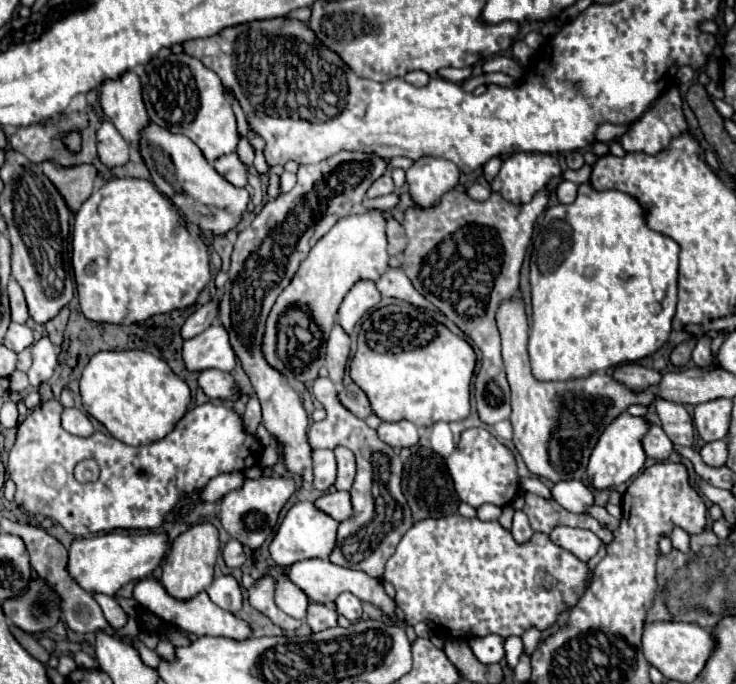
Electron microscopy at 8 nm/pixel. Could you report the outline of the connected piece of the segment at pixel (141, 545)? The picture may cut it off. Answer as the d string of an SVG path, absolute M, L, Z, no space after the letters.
M104 533L88 539L74 539L68 549L68 573L72 579L88 593L114 595L120 587L130 581L140 581L158 567L168 549L166 533L138 533L138 535L120 535Z

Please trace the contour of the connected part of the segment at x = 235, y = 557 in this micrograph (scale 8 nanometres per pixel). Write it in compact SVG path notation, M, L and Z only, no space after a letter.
M230 539L230 541L226 543L224 551L222 551L222 557L224 557L224 561L226 561L228 567L232 567L232 569L234 569L234 567L242 567L244 561L246 561L246 555L244 555L244 551L242 551L242 543L236 541L236 539Z

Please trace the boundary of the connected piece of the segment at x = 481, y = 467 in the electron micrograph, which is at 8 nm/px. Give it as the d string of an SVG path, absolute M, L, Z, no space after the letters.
M480 427L466 429L460 435L460 443L456 445L454 453L446 457L446 467L452 475L454 489L460 497L460 501L464 501L476 509L484 503L494 503L494 505L506 507L516 499L516 495L520 491L514 453L506 445L502 445L494 435L490 435L486 429L480 429Z

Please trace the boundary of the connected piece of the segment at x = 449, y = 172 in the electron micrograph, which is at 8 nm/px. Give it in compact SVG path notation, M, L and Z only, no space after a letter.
M422 157L406 171L406 183L416 207L434 207L458 183L460 171L452 161Z

